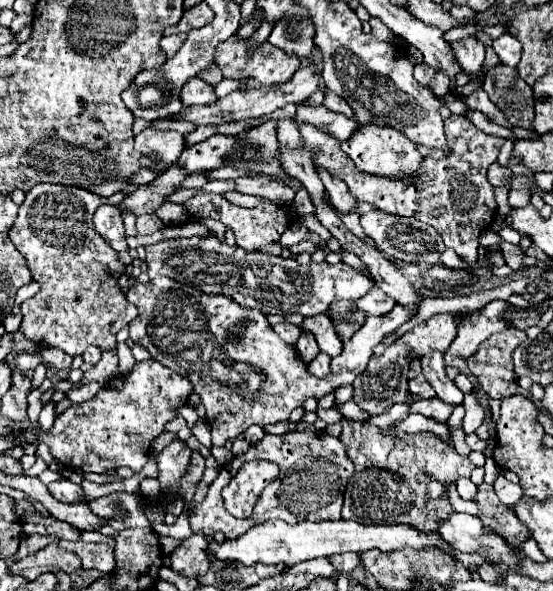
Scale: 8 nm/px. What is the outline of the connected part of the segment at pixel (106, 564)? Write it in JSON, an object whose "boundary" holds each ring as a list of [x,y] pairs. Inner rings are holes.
{"boundary":[[[58,541],[58,547],[72,551],[80,557],[82,569],[96,569],[102,573],[114,571],[114,549],[100,543],[84,543],[84,541]]]}

